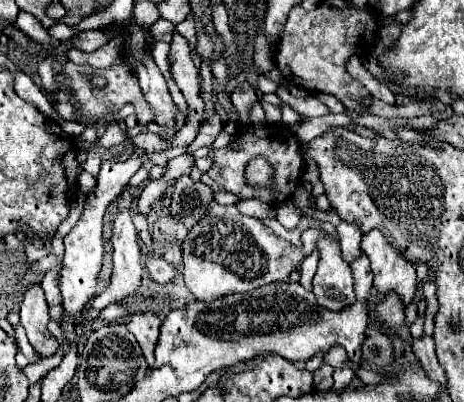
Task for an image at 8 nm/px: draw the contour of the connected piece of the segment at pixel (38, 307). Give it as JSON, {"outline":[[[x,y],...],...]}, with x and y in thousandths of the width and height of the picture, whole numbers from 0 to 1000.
{"outline":[[[71,714],[54,729],[45,754],[45,808],[58,823],[63,853],[88,888],[110,888],[123,878],[127,853],[101,843],[101,803],[106,803],[106,769],[97,754],[97,734],[88,714]]]}

